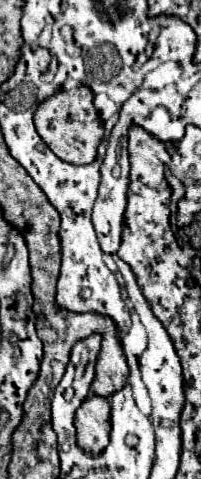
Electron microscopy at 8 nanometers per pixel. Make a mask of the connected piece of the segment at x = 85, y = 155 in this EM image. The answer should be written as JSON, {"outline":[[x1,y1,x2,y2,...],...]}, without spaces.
{"outline":[[76,87,70,91,58,91,44,103,40,103,34,119,36,119,36,131,40,137,44,137,46,145,68,163,86,165,96,159,96,149,102,139,102,125,100,117,94,111,94,95,88,87]]}

